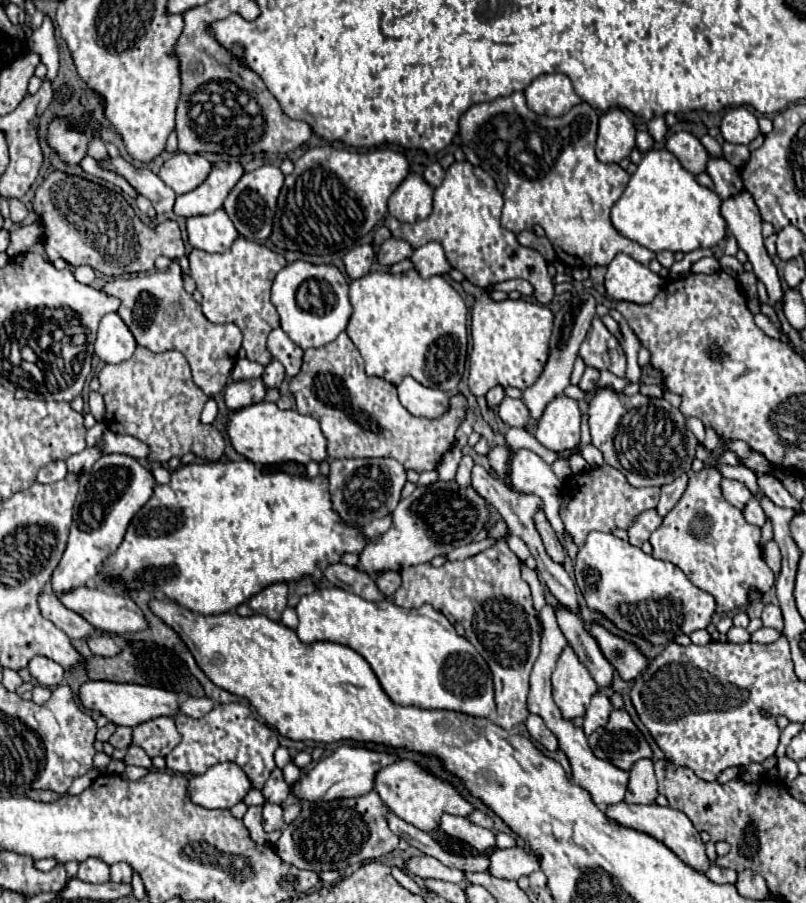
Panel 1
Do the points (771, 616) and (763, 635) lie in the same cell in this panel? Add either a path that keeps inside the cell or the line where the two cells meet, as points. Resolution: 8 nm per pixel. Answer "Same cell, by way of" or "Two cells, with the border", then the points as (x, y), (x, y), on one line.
Two cells, with the border (763, 626), (766, 626), (767, 628), (774, 628), (775, 630), (778, 630), (781, 633)

